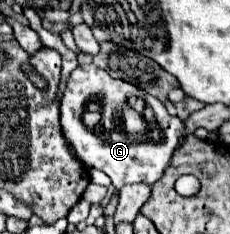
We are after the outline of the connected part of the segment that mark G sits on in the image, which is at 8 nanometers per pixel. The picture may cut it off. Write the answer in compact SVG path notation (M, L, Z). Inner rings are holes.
M78 65L70 73L60 105L60 125L64 137L74 145L78 157L90 167L104 171L116 189L122 189L128 183L154 185L160 181L164 171L172 165L172 155L180 135L184 135L184 121L180 117L170 117L164 105L158 105L158 117L154 117L158 121L150 121L148 127L146 119L142 117L142 123L138 125L140 113L132 109L130 97L142 97L142 91L130 83L110 77L96 65ZM92 101L100 103L102 119L94 129L88 129L82 123L82 113ZM172 121L174 125L170 125Z

